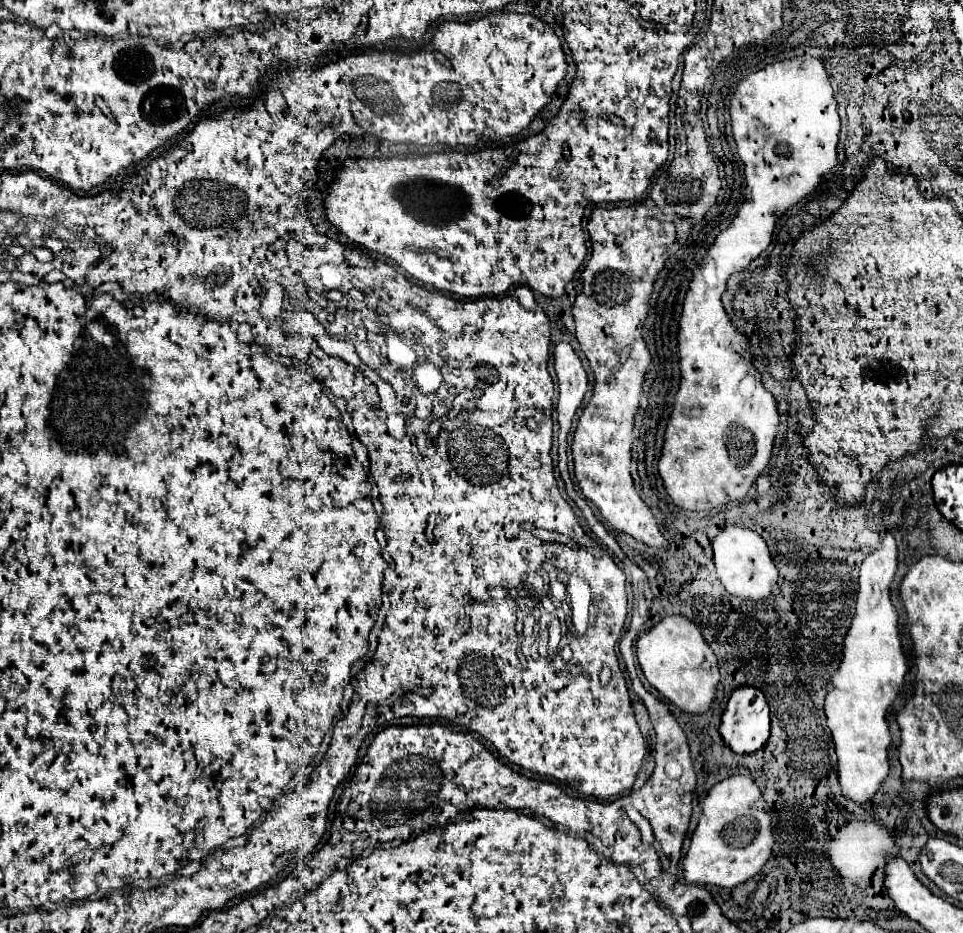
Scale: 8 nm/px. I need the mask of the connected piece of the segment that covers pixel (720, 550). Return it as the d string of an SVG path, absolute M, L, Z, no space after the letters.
M725 527L713 539L713 561L715 561L717 575L721 577L723 587L729 587L729 593L739 599L763 601L771 595L777 583L777 567L769 555L767 543L751 529Z

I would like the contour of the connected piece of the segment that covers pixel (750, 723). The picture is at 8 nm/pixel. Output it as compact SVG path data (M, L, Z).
M743 685L743 687L737 687L731 691L731 697L729 697L729 701L723 709L723 715L721 715L719 733L725 741L725 745L733 753L745 755L745 753L753 753L753 751L761 749L769 739L769 725L771 725L769 705L765 701L765 695L759 689Z

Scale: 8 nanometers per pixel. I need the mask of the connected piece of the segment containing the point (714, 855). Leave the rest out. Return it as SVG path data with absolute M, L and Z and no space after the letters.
M731 775L713 785L703 801L703 815L691 835L689 851L681 863L683 879L693 885L735 887L761 871L771 857L771 813L761 811L755 803L761 791L751 777Z

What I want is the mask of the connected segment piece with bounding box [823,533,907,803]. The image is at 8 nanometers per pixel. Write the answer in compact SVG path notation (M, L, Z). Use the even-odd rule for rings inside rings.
M887 533L881 547L867 555L859 569L855 615L843 639L839 669L827 683L823 705L827 727L835 743L841 793L855 803L871 801L889 773L887 749L891 743L891 733L885 721L885 713L903 687L903 677L907 673L907 661L897 629L897 611L889 597L889 583L893 581L895 571L897 545L893 535Z

